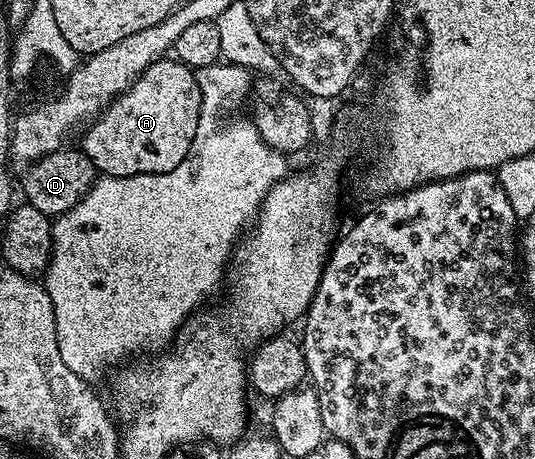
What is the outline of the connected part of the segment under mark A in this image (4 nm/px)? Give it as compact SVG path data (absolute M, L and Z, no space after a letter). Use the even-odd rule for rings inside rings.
M162 58L154 62L151 66L147 66L147 70L143 70L143 74L139 74L139 78L133 83L122 96L117 96L109 104L109 107L102 111L96 120L92 121L84 129L85 137L79 141L79 147L82 152L87 154L87 158L91 158L94 168L98 173L107 176L138 176L139 174L163 174L175 170L175 166L179 166L179 162L183 162L183 158L187 158L187 154L191 150L191 142L195 138L195 130L199 126L199 118L201 117L201 82L195 75L194 69L188 68L185 64L180 64L176 58Z

